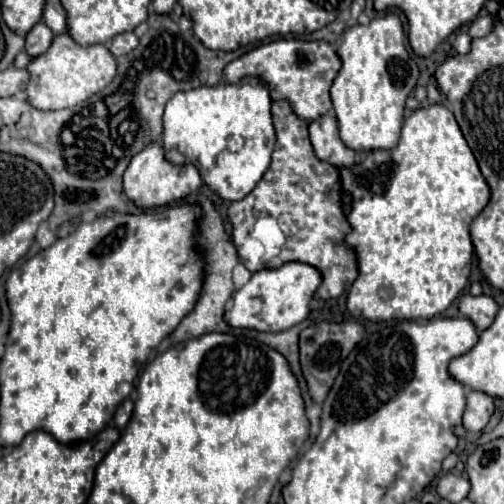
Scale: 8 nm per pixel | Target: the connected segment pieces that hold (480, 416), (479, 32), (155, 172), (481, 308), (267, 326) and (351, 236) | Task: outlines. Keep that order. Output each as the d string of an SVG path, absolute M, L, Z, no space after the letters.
M466 390L466 412L462 418L462 426L468 432L480 432L494 412L494 398L488 394Z
M482 12L482 14L470 24L468 34L470 34L472 38L482 38L482 36L488 36L492 28L494 28L494 16Z
M150 144L142 152L138 152L124 172L124 194L142 210L158 208L158 206L166 206L170 202L182 200L188 194L196 192L200 186L202 186L202 180L200 180L198 170L190 164L174 166L166 162L164 150L158 144Z
M464 294L458 302L458 310L464 318L468 318L478 332L486 330L490 322L494 322L494 316L498 312L498 304L492 296L470 296Z
M288 262L274 270L258 270L250 282L234 292L232 308L226 310L224 322L232 328L250 328L260 332L282 332L306 320L308 304L320 286L322 278L314 266L302 262Z
M432 104L432 106L424 106L420 110L414 110L404 126L402 126L402 134L398 140L398 146L394 150L374 150L368 156L364 156L360 162L356 162L354 166L348 168L338 168L340 174L340 184L342 190L346 190L352 196L352 210L348 214L348 222L352 226L352 230L346 234L344 242L348 248L352 248L356 252L356 264L358 264L358 278L354 280L352 288L348 290L348 298L346 298L346 308L348 312L356 318L356 320L368 320L368 322L384 322L384 320L430 320L438 314L442 314L454 300L456 296L462 292L462 288L468 282L470 276L470 262L472 262L472 254L474 254L474 246L470 240L470 224L472 220L482 212L482 208L488 204L490 200L490 188L486 184L486 180L480 174L480 168L476 164L476 158L472 154L472 150L468 148L458 122L454 118L454 114L446 108L446 104Z

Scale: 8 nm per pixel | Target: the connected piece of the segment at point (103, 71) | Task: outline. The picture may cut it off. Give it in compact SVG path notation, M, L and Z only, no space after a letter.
M60 34L54 38L50 50L42 56L36 56L28 66L30 82L26 86L28 102L40 110L60 110L76 106L96 92L104 90L116 76L116 58L104 44L80 46L70 38L70 34Z

